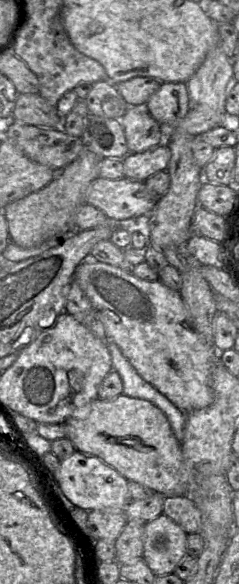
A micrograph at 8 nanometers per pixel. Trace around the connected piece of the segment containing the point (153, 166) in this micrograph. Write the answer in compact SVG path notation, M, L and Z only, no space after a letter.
M165 141L144 152L129 152L123 158L124 176L144 182L159 171L166 171L169 159L170 150Z

